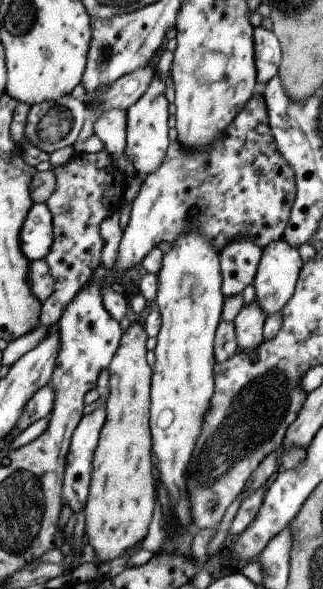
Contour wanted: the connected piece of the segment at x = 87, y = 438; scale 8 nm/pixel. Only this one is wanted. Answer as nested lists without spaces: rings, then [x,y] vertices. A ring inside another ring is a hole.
[[[105,408],[96,409],[91,414],[83,415],[76,429],[73,431],[69,444],[69,452],[65,458],[64,478],[62,486],[62,501],[71,506],[74,513],[84,508],[92,476],[92,460],[97,448],[100,432],[105,424]]]

